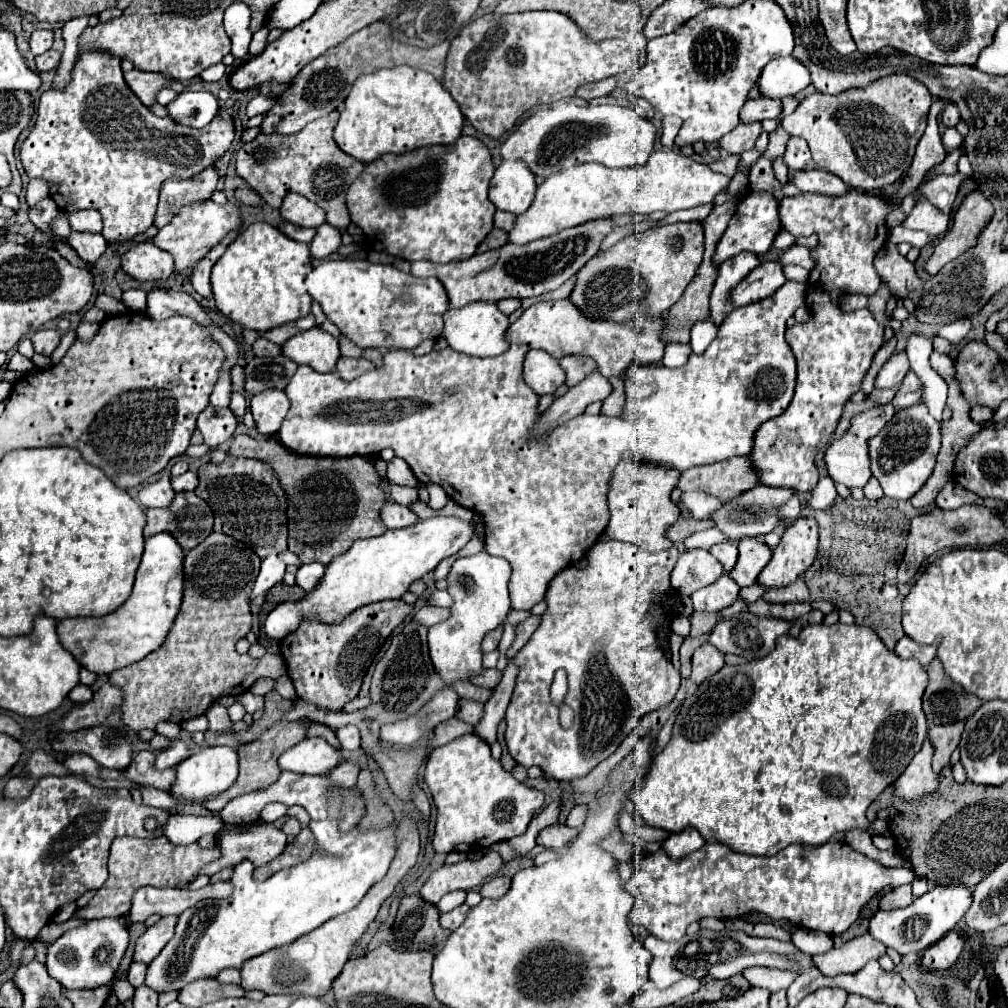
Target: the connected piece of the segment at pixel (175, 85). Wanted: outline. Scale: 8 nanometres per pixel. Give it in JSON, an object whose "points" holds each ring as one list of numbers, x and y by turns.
{"points":[[129,70,123,74,127,86,133,90,133,94,145,104,151,106,155,102,155,94,165,87,169,87,180,93,185,90,182,82,173,80,163,76,163,74,155,74,155,72,143,72,143,70]]}

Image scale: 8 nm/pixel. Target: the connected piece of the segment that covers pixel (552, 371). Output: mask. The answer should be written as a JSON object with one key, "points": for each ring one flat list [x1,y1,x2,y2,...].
{"points":[[529,350,523,362,523,378,525,382,539,394,553,394,565,382,565,370,559,366,559,360,545,350]]}

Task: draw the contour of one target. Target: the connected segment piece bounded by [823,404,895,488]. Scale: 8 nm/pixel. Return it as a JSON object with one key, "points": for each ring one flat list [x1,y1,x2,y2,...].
{"points":[[887,404,887,406,877,406,871,410,865,410,851,418,851,426,847,428,847,432,825,450,825,458,823,458,825,470,833,482,841,482,847,488,863,488,867,484,867,480,871,476,869,458,867,458,867,440,871,436,875,436,877,430,881,430,893,418,893,414,895,414,895,408]]}

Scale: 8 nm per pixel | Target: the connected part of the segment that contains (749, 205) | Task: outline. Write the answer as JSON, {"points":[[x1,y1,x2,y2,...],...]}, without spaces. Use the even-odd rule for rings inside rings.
{"points":[[749,192,743,196,735,216,729,220,729,226,725,230,725,234,721,236,713,262,721,264,727,258,731,258,737,252,755,252,755,254,765,254,771,248,773,238,777,236,777,232,781,230,781,222,779,222,779,212,777,212,777,202,773,198,771,192]]}

